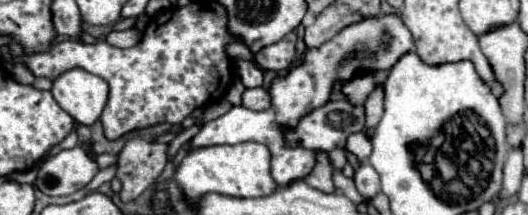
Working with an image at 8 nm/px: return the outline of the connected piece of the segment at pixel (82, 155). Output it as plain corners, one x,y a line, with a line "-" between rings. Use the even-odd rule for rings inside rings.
82,144
48,158
40,166
36,186
48,196
66,196
86,186
96,172
98,164
94,160
94,154
90,146

